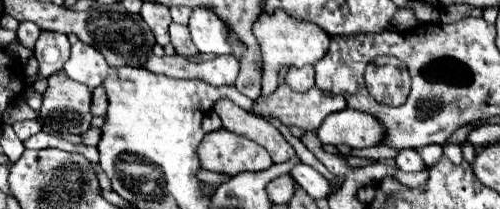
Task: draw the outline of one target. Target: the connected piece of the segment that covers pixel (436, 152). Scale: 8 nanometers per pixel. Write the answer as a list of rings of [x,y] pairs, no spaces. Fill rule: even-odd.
[[[429,145],[429,147],[419,147],[419,149],[415,149],[421,157],[423,157],[423,161],[425,163],[429,163],[429,165],[433,165],[433,159],[437,159],[437,157],[441,157],[443,155],[443,147],[441,145]]]

